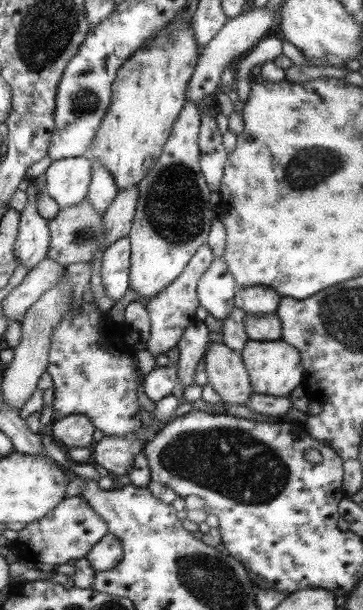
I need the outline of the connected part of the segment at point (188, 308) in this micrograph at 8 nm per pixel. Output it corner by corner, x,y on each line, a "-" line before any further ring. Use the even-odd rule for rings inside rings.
206,243
201,245
193,253
181,274
170,285
167,285
162,291
145,302
148,319
150,320
150,337
144,349
153,358
157,355
166,355
169,349
176,347
183,330
195,320
195,308
198,306
196,286
203,272
209,267
212,258
213,254
209,246

